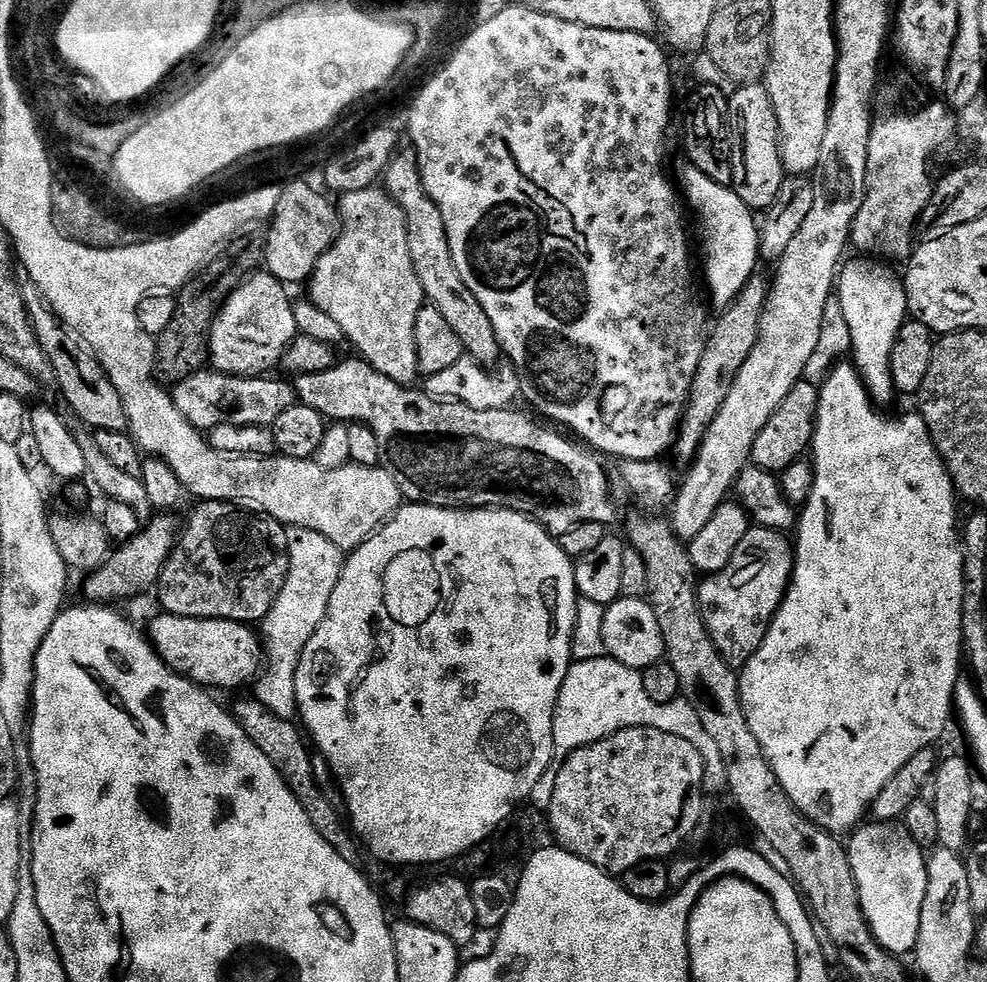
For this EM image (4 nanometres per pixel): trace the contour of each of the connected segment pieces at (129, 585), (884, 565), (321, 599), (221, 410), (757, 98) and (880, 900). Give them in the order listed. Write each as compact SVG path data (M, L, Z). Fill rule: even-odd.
M156 514L147 521L146 527L133 536L132 539L123 541L119 545L120 548L111 553L108 559L93 572L87 573L83 577L84 580L84 596L85 601L91 602L96 606L112 606L115 600L128 600L131 596L140 596L147 588L155 589L157 587L162 570L166 566L166 562L170 558L172 549L175 548L178 539L178 524L176 528L175 515L172 514Z
M841 362L837 364L835 368L831 369L828 375L825 376L824 383L819 385L819 389L820 397L818 398L818 410L816 411L816 429L812 435L810 445L810 459L812 461L814 482L808 495L808 501L799 509L798 523L794 529L792 581L788 583L784 600L780 604L780 609L776 611L776 617L772 620L772 625L768 627L768 633L762 642L762 646L758 646L756 653L744 663L738 679L740 682L740 701L744 707L746 722L750 726L752 736L758 740L758 746L764 751L764 756L770 762L770 766L774 770L774 774L778 778L782 790L786 790L790 802L794 802L794 806L807 820L817 824L819 828L824 829L824 831L833 834L841 834L840 832L848 834L865 819L865 817L863 818L864 815L866 817L869 815L871 806L878 798L878 794L882 794L882 786L886 786L886 782L890 782L890 778L894 778L894 774L898 774L898 770L902 770L902 766L906 766L906 762L910 762L910 758L914 758L914 754L918 754L924 748L933 747L933 745L937 743L935 740L943 734L944 727L948 724L948 715L953 715L956 683L962 679L962 653L964 650L964 639L962 638L964 549L962 547L962 536L958 531L958 520L956 524L956 500L958 501L958 493L952 486L952 480L948 477L948 471L942 462L942 458L936 453L936 447L932 444L928 435L928 427L923 424L919 415L912 414L912 416L902 417L901 420L891 420L890 417L883 416L882 413L876 412L880 410L878 410L872 397L868 395L868 389L864 387L864 382L860 379L859 372L848 362Z
M288 528L288 573L286 582L258 632L262 637L262 656L266 663L254 681L254 698L284 720L292 720L296 711L296 671L306 642L314 638L314 630L322 626L334 586L344 569L345 553L330 538L313 536L305 528Z
M201 370L171 389L172 400L186 422L199 430L214 426L258 426L271 428L292 404L297 403L296 389L287 379L264 380L263 375L227 376L225 372Z
M763 83L742 84L735 89L736 93L728 96L728 127L738 141L738 151L732 161L732 191L746 202L753 210L766 210L778 198L778 190L782 190L786 173L780 157L780 131L778 116L774 114L774 102L770 102L770 94L764 89Z
M865 823L851 833L852 841L846 844L848 862L858 890L860 909L874 938L885 951L904 958L918 942L918 926L928 885L926 852L899 823L871 823Z

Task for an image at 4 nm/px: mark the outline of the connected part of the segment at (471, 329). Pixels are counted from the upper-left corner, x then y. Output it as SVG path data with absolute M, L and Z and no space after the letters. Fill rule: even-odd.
M397 151L392 161L388 163L387 170L384 171L382 188L404 211L410 262L414 262L414 274L418 274L418 282L422 282L425 301L436 308L438 314L442 314L442 318L446 318L446 323L454 329L454 334L458 334L465 353L471 359L485 366L501 363L502 353L498 338L494 334L494 326L490 326L490 318L486 318L486 310L482 310L482 302L474 298L470 286L462 282L462 274L458 274L458 266L454 266L454 254L450 254L450 242L446 234L446 226L442 222L442 214L436 203L426 194L415 152Z

